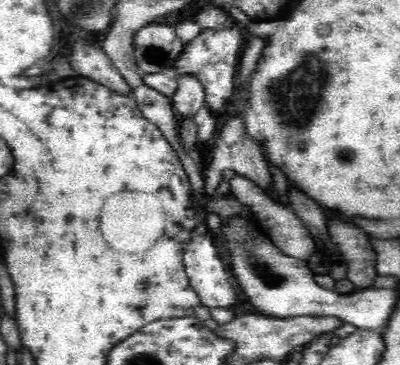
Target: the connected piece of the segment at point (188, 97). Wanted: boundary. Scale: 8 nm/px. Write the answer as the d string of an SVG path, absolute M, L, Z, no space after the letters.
M189 74L178 79L178 88L171 96L173 108L179 120L195 118L196 112L205 106L205 92L202 83Z

